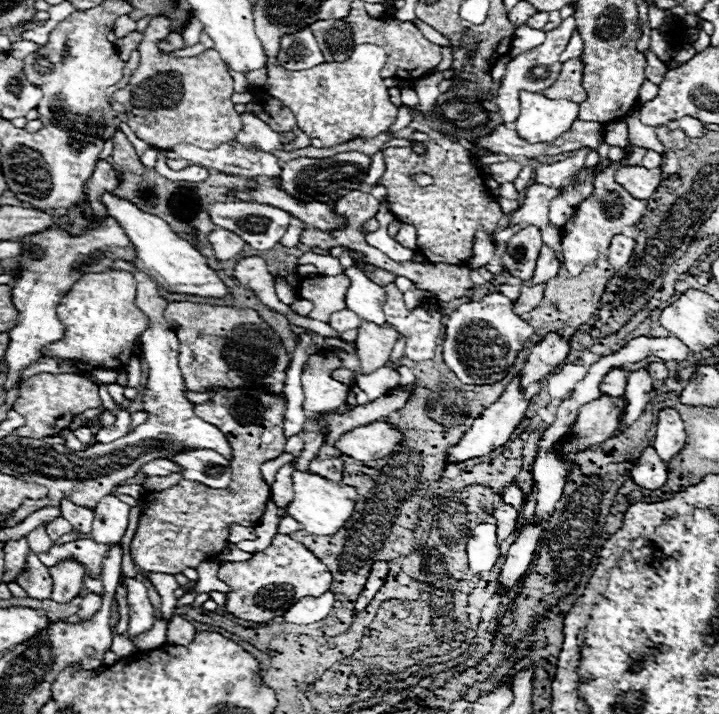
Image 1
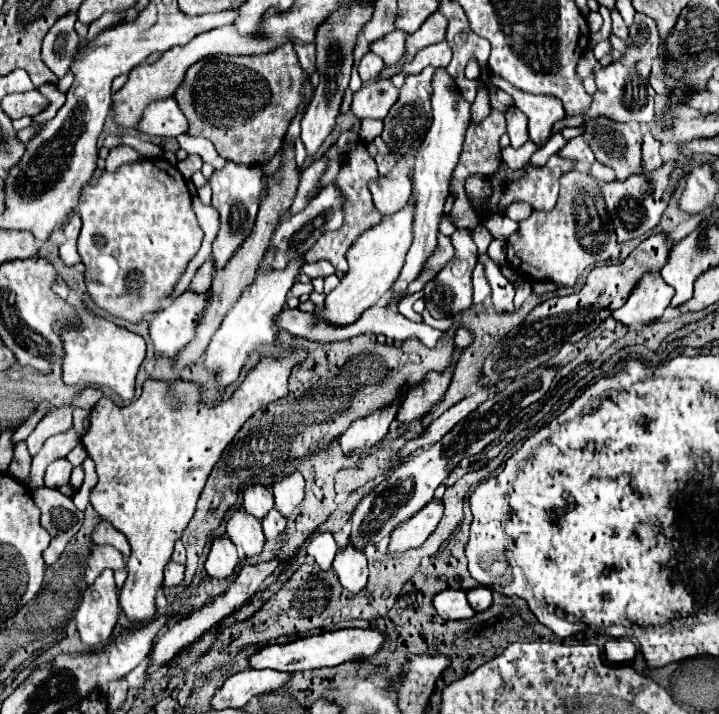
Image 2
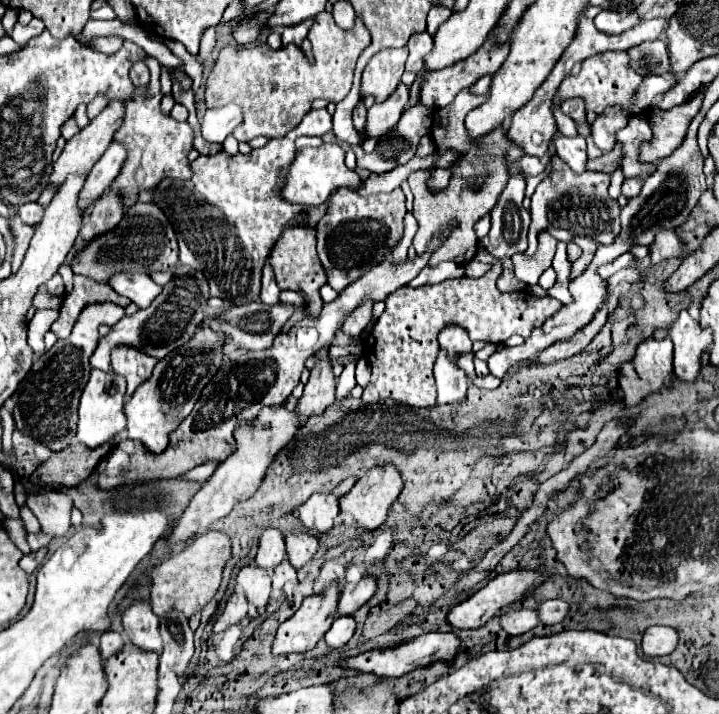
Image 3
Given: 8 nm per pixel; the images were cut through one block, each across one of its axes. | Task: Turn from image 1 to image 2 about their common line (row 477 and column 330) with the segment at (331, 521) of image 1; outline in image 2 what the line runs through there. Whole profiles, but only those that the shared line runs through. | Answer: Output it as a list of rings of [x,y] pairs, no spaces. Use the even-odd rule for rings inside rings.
[[[414,200],[402,208],[400,212],[384,218],[380,224],[376,224],[374,228],[366,230],[362,236],[358,236],[358,240],[350,246],[346,258],[350,264],[350,270],[346,272],[346,276],[340,280],[338,288],[332,290],[330,294],[326,294],[326,306],[322,312],[316,312],[316,316],[320,320],[332,322],[332,324],[350,324],[354,320],[360,318],[360,314],[376,304],[394,284],[394,280],[398,278],[402,264],[404,264],[404,256],[412,244],[412,226],[414,226]]]

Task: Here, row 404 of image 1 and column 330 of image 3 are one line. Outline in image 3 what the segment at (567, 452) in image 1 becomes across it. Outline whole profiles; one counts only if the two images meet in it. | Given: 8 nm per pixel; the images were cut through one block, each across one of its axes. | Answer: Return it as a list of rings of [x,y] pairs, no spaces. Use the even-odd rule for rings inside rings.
[[[336,582],[326,586],[326,592],[304,598],[298,612],[280,624],[276,640],[272,644],[272,652],[288,654],[312,650],[316,642],[328,632],[334,620],[332,616],[336,616],[340,592],[342,586]]]

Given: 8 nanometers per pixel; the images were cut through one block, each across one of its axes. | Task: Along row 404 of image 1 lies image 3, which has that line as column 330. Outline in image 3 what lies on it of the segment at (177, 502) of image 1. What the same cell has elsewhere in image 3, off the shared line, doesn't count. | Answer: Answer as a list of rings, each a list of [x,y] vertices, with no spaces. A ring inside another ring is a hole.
[[[340,188],[330,196],[328,212],[316,224],[316,240],[318,258],[328,276],[328,284],[336,292],[342,292],[348,284],[358,280],[364,270],[384,260],[388,250],[400,242],[404,232],[404,214],[406,206],[402,188],[372,196],[358,196],[352,190]]]

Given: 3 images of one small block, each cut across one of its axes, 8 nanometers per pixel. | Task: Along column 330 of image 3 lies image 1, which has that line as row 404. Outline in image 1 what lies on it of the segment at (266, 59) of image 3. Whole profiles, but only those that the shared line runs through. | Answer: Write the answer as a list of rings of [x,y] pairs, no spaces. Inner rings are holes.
[[[36,374],[22,384],[20,396],[16,398],[16,412],[26,420],[22,428],[16,428],[16,436],[22,438],[44,438],[54,436],[68,428],[72,420],[88,408],[102,406],[96,384],[84,374]]]

